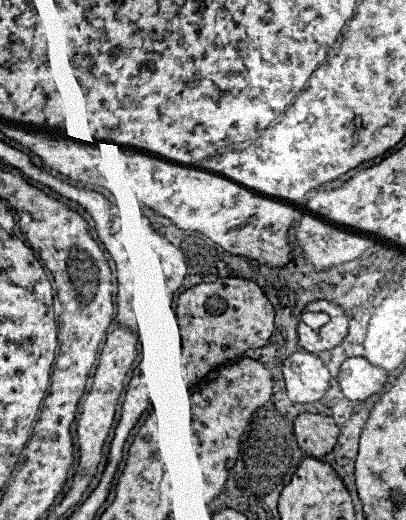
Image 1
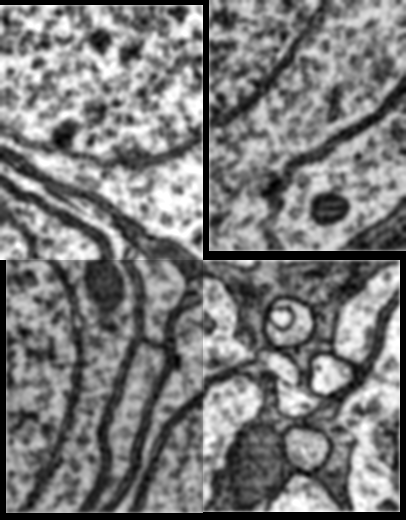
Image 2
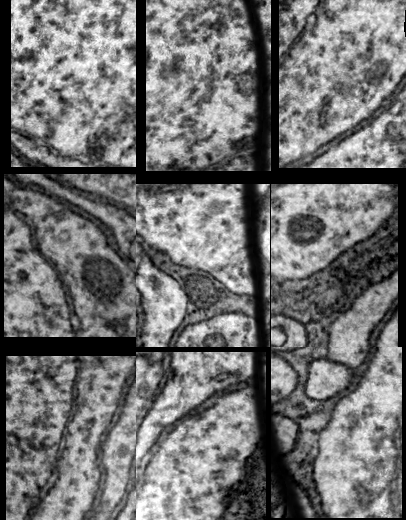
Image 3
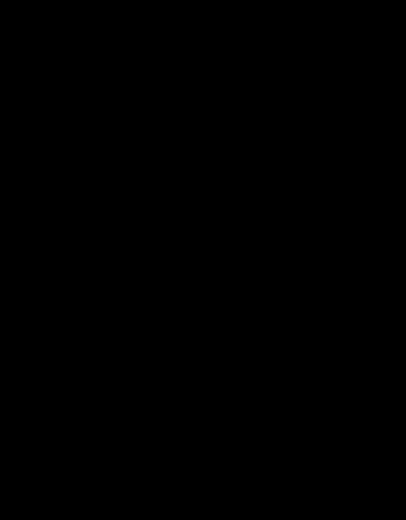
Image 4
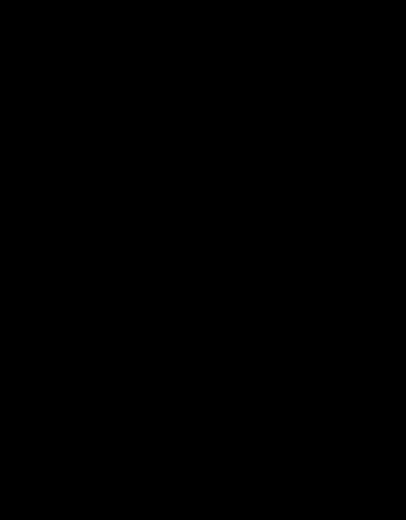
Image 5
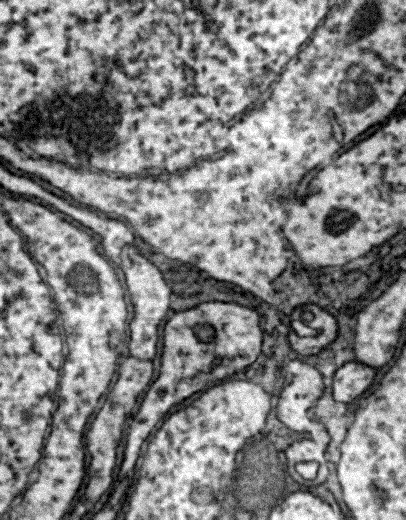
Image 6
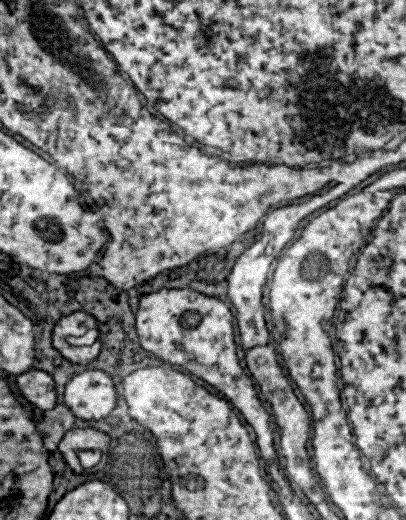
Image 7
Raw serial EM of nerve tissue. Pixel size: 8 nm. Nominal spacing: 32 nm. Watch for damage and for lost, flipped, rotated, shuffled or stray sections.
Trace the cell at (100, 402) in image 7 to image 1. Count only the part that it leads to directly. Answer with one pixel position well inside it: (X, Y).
(307, 379)

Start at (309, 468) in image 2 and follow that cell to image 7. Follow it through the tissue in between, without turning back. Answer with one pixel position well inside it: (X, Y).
(89, 440)

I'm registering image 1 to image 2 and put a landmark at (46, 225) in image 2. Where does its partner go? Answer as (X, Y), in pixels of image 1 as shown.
(29, 197)

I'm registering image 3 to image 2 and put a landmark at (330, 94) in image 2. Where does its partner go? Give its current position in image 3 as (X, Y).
(323, 97)

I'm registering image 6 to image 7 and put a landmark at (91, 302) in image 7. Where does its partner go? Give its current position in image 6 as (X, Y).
(299, 294)

